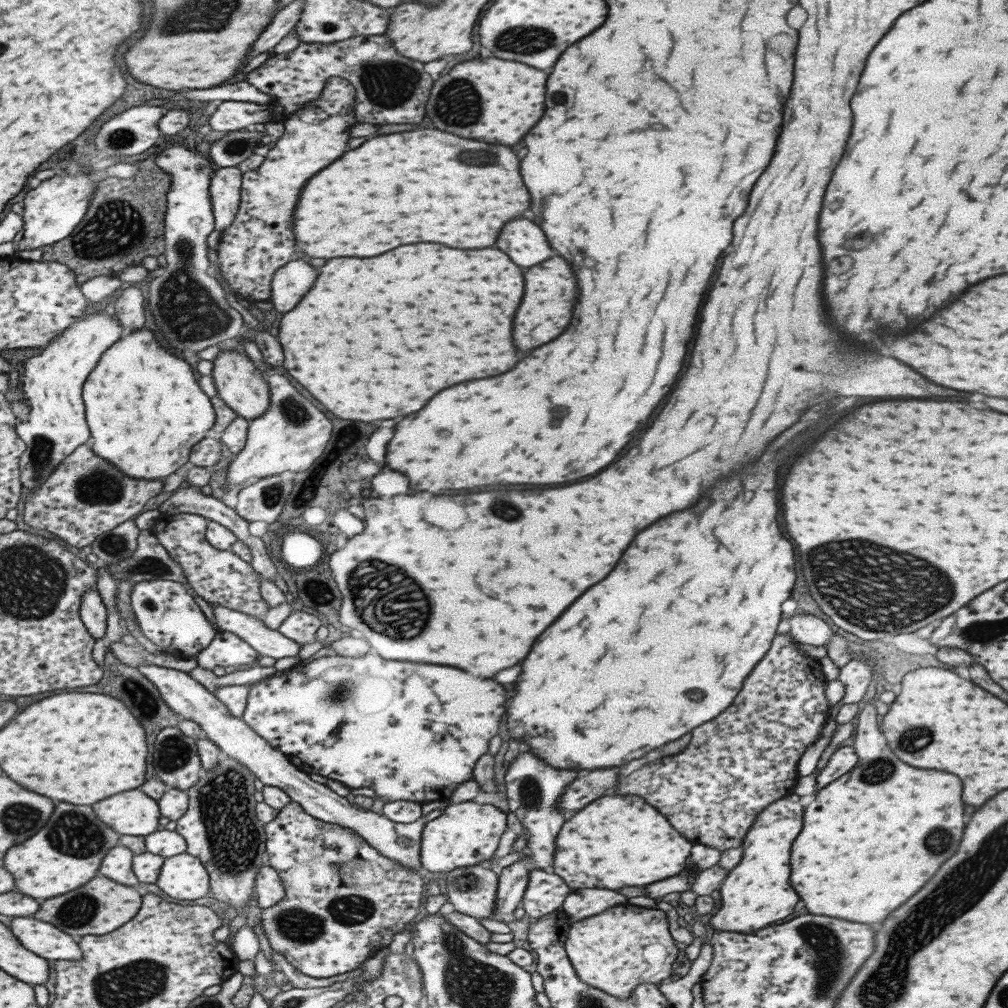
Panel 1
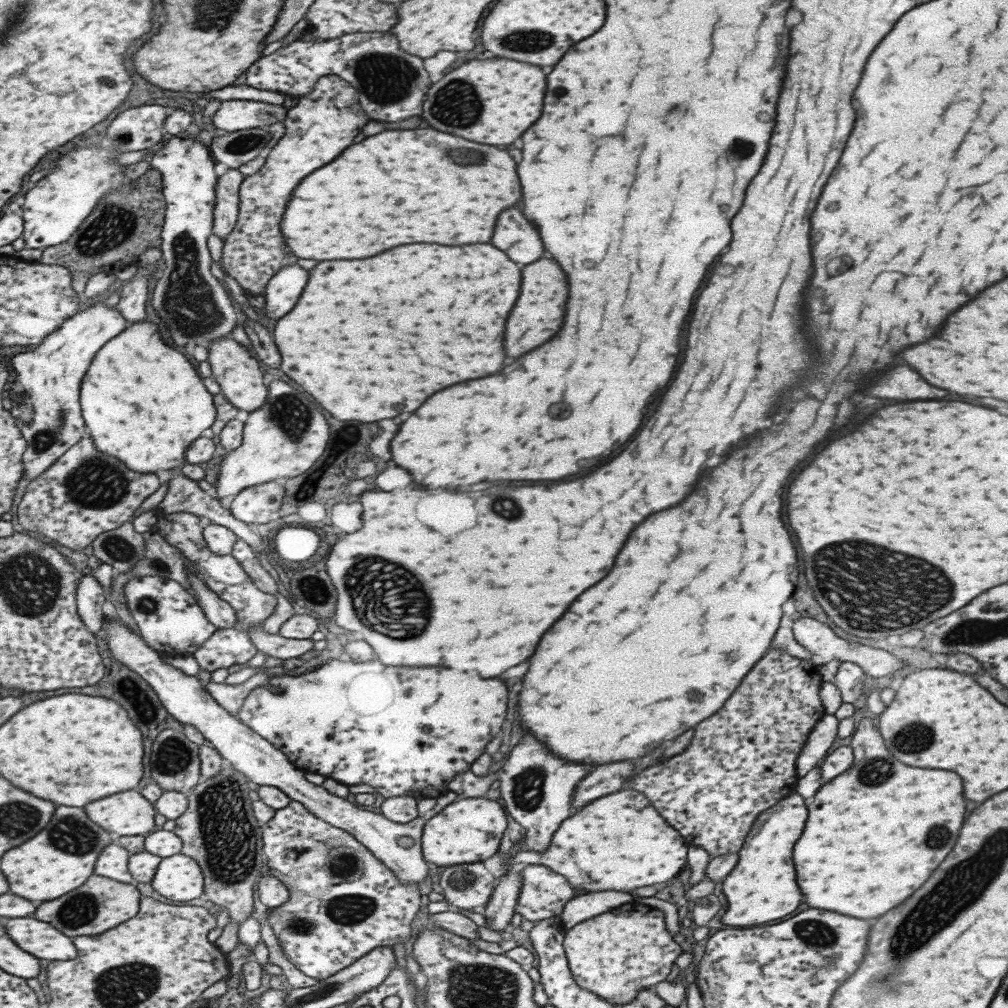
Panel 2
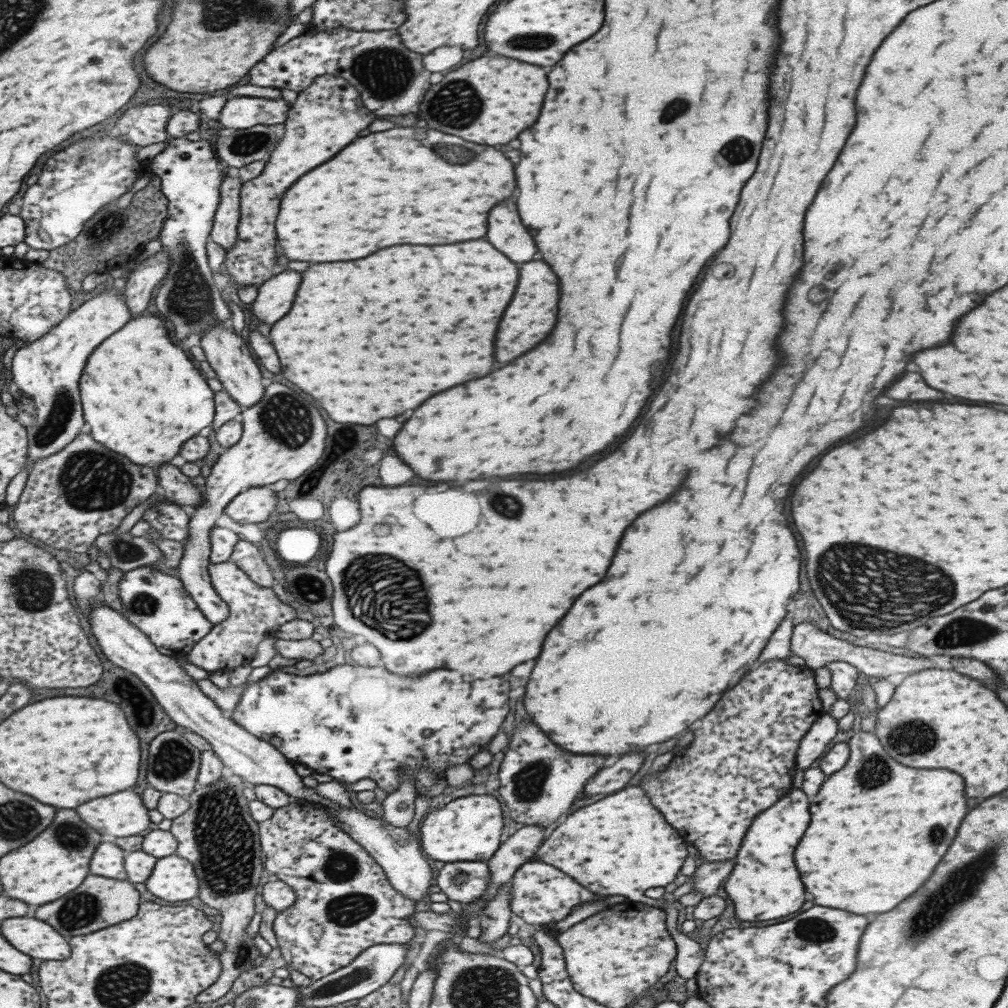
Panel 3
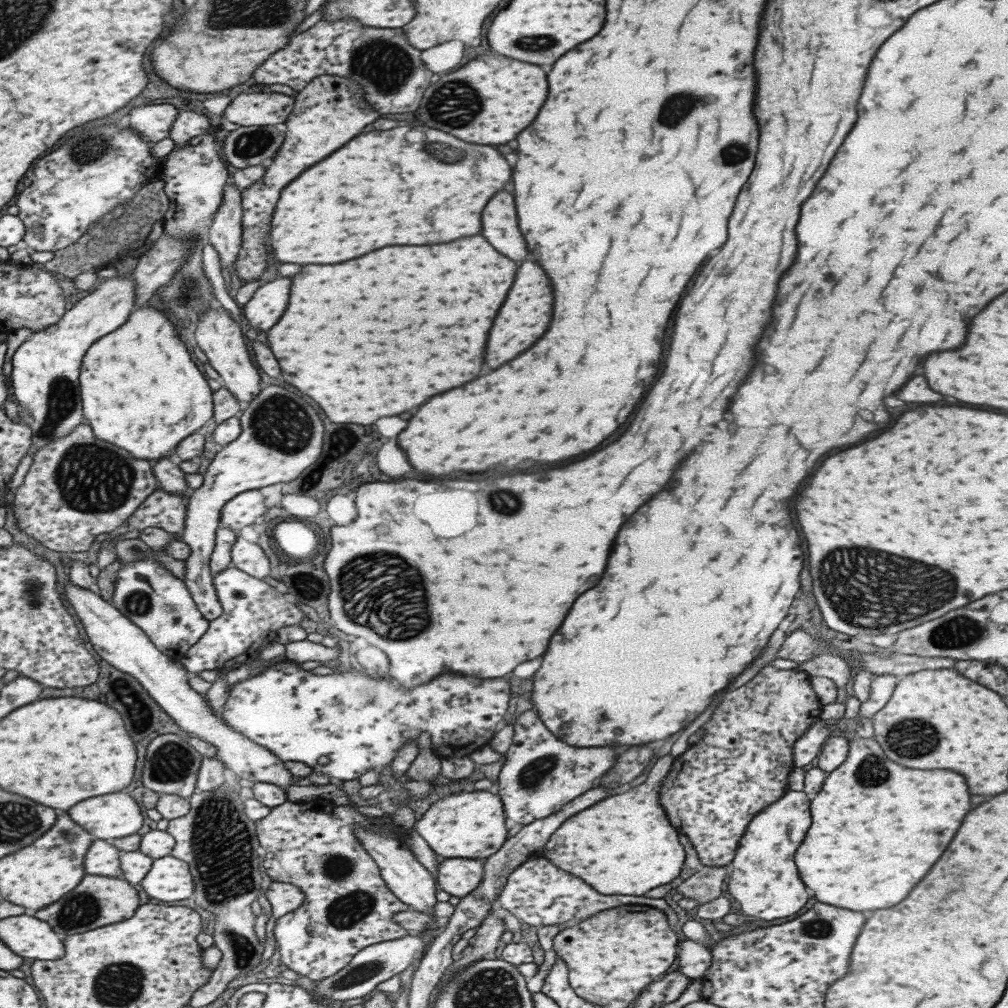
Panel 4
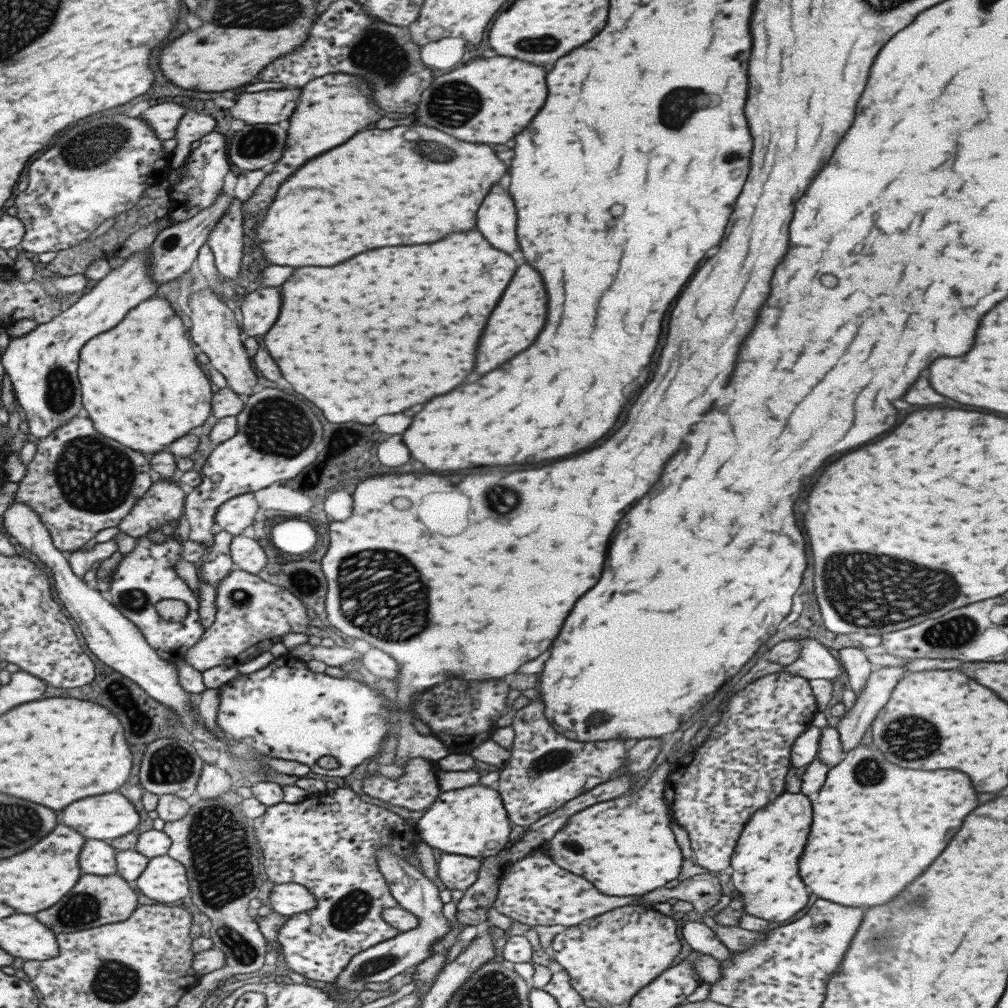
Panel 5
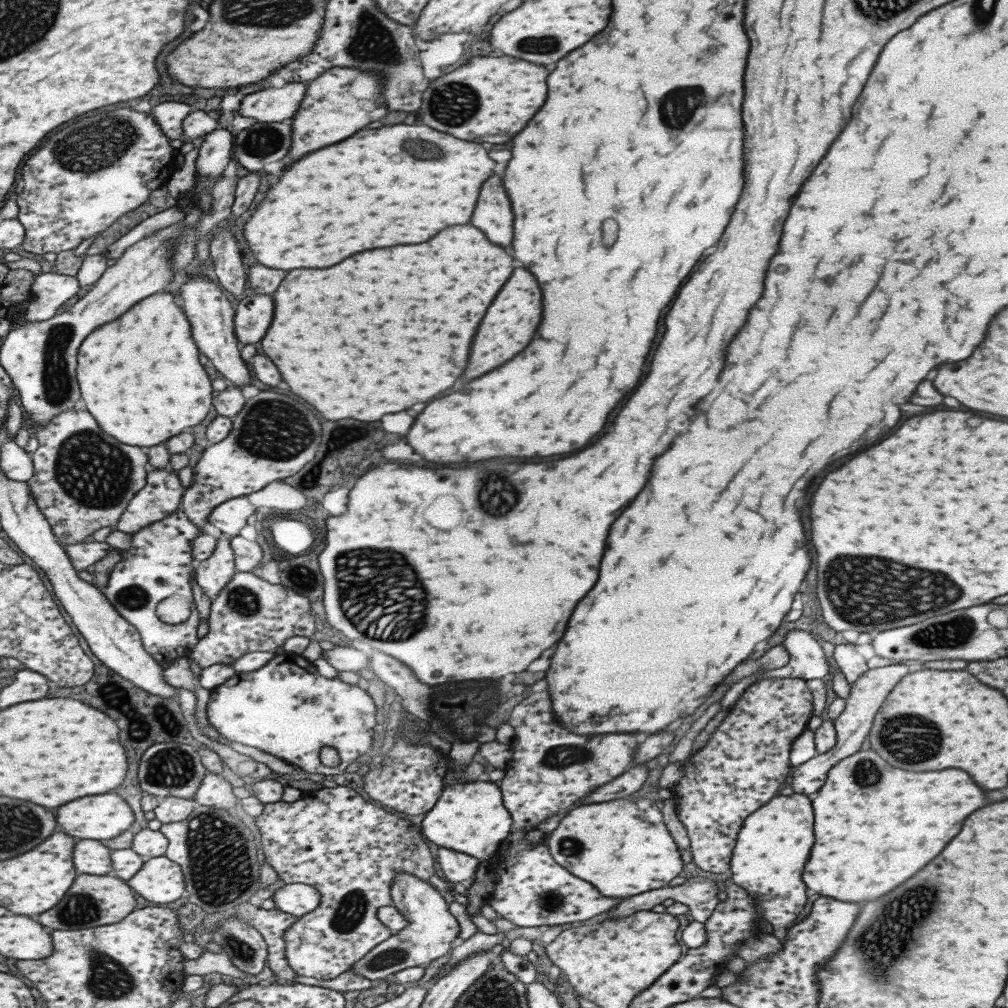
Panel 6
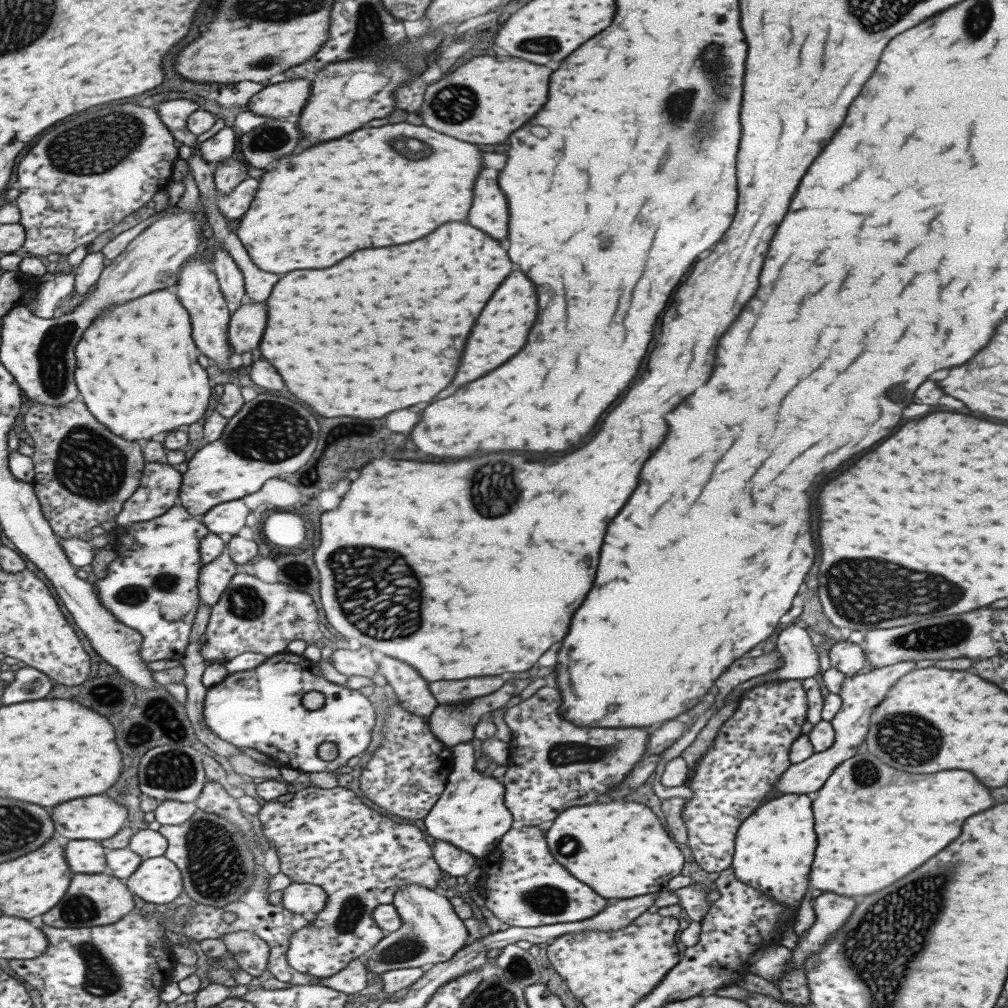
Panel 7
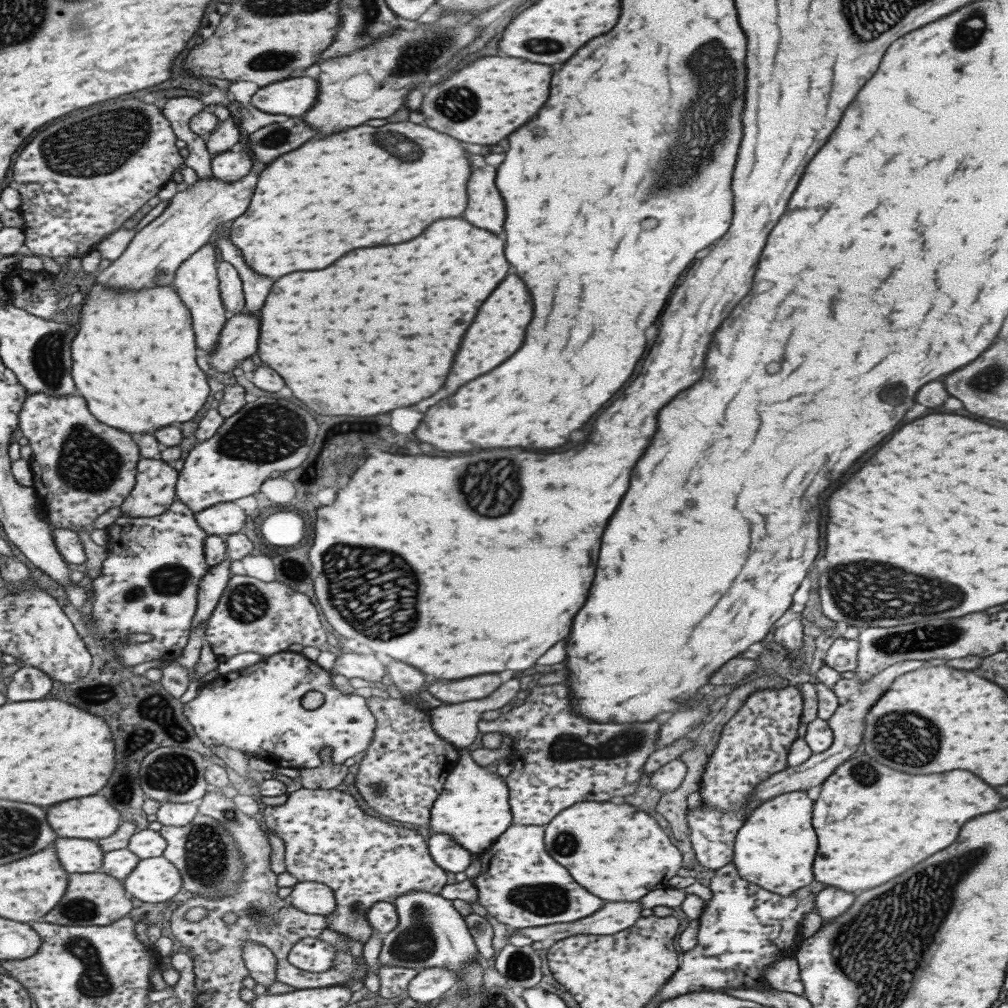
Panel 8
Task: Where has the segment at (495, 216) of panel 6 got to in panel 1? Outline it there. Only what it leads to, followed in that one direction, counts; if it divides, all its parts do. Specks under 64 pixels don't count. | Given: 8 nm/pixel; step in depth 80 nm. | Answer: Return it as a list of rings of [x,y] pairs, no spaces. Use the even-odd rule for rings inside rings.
[[[513,218],[503,224],[495,246],[513,260],[513,264],[529,268],[553,256],[543,232],[525,218]]]

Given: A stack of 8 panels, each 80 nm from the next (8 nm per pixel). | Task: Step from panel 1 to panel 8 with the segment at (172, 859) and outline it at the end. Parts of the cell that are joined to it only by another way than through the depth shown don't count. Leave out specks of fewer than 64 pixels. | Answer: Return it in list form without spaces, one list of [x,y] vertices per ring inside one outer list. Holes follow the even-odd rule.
[[[162,856],[144,858],[122,881],[128,896],[140,902],[165,902],[182,886],[179,871]]]

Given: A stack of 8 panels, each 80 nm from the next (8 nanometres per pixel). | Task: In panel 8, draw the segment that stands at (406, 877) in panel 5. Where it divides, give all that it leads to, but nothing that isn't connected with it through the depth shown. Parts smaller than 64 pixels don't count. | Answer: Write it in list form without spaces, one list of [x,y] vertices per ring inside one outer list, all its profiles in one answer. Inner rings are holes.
[[[420,890],[398,896],[392,902],[397,924],[391,932],[382,935],[378,964],[417,971],[424,968],[451,970],[458,974],[456,994],[467,994],[467,998],[471,998],[475,993],[473,990],[479,991],[482,988],[483,970],[477,961],[479,954],[469,929],[461,914],[451,905],[451,901],[439,894]]]

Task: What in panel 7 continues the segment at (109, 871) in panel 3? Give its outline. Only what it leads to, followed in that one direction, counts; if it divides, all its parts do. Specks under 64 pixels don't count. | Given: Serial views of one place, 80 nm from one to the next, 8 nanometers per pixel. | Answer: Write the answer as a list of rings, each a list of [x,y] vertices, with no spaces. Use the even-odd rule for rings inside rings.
[[[69,840],[63,846],[63,856],[71,872],[97,874],[106,872],[106,850],[95,840]]]

